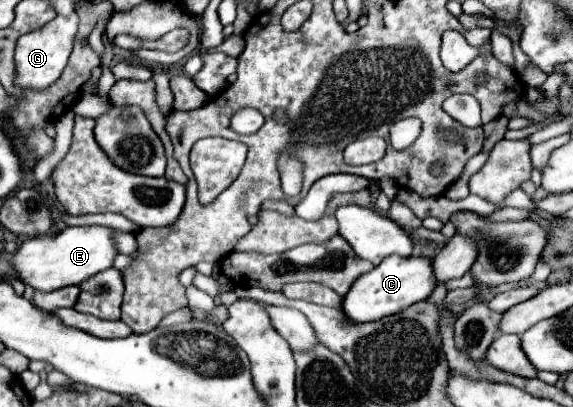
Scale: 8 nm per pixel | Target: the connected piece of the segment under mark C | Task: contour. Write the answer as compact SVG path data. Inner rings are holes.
M388 256L378 264L374 270L362 274L360 278L354 280L352 288L342 300L342 312L346 320L354 324L364 324L364 322L374 322L386 316L392 316L396 312L402 312L404 308L426 300L430 292L434 290L434 280L432 280L432 268L430 268L430 258L422 256Z

